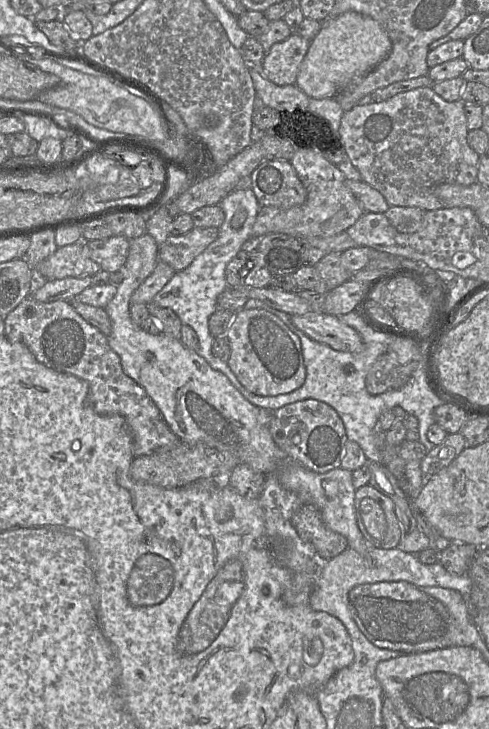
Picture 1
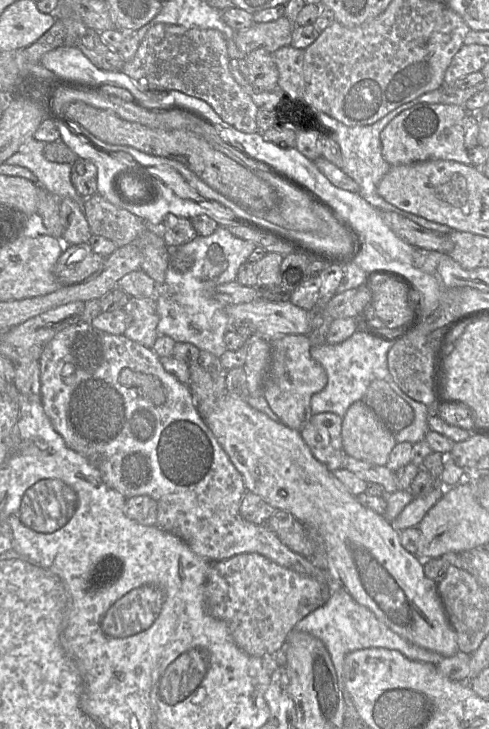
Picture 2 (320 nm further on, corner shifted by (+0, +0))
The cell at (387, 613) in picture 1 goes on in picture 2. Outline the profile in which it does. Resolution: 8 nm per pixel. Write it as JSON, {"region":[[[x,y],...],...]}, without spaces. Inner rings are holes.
{"region":[[[257,553],[239,554],[212,562],[205,583],[205,607],[224,621],[240,649],[251,656],[273,658],[295,625],[323,606],[332,589],[323,582],[282,567]]]}

